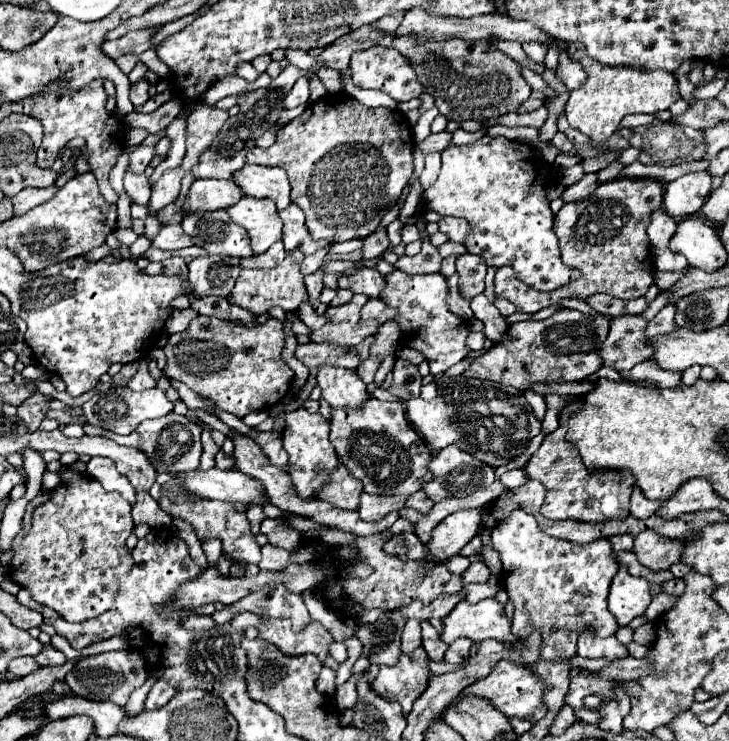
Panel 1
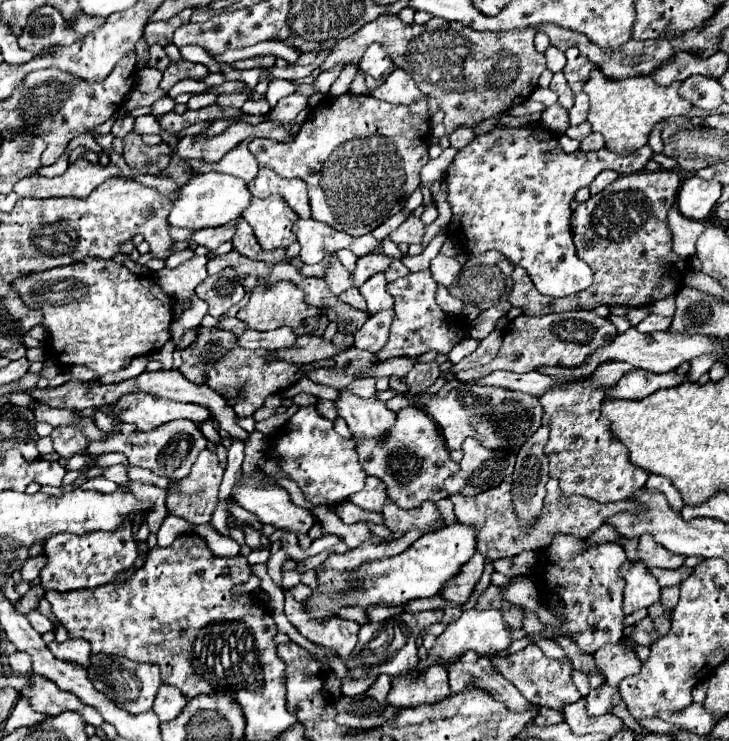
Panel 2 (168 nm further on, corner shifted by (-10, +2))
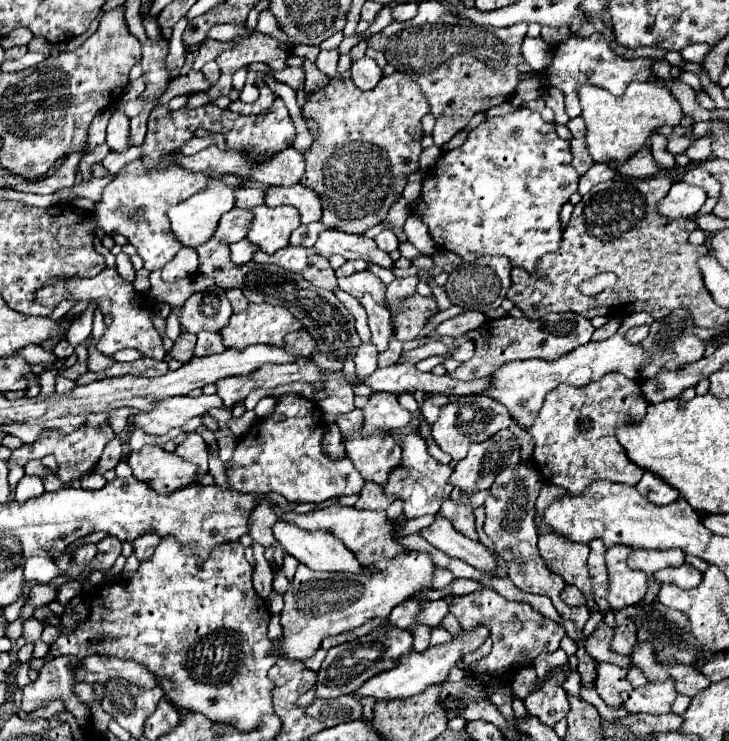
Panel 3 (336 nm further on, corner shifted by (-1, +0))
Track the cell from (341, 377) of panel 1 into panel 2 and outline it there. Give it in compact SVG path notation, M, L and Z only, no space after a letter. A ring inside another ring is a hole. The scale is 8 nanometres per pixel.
M340 392L336 408L338 414L348 422L354 440L380 438L396 420L396 414L378 398L358 398L354 394Z

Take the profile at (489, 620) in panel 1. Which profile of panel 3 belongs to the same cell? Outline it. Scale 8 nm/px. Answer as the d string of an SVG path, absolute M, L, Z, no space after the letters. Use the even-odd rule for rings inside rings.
M479 624L471 630L461 630L461 634L453 636L451 642L447 644L439 644L439 646L429 646L425 652L411 652L411 654L405 654L405 658L399 662L399 666L383 672L383 674L377 674L375 678L367 680L355 694L357 696L373 696L377 700L389 700L389 698L409 698L409 696L415 696L419 692L423 692L429 684L441 684L447 680L449 672L453 668L459 666L459 662L463 662L463 656L465 654L471 654L475 652L489 636L489 630L487 626Z

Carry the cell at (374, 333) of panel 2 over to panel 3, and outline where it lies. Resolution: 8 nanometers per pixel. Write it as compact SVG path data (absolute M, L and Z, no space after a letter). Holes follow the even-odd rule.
M363 342L355 354L355 368L359 376L367 376L377 368L377 348L373 342Z

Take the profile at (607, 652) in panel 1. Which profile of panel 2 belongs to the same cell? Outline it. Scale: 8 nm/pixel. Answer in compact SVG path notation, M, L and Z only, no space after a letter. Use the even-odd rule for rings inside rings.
M606 644L594 652L594 660L598 670L604 672L606 684L612 688L618 688L620 680L634 676L640 672L640 660L636 652L624 650L620 644Z

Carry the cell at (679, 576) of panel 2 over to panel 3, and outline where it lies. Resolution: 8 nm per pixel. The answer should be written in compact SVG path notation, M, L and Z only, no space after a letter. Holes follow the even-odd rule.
M677 566L677 568L665 568L655 572L653 576L655 580L659 580L661 584L675 584L679 588L695 588L701 580L699 580L699 570L693 566Z

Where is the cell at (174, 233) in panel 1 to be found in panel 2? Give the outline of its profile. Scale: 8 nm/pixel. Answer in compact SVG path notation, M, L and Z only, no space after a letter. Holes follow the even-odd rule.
M232 220L224 226L218 226L218 228L204 228L204 230L194 232L194 242L198 246L206 246L210 250L216 250L220 244L230 242L234 234L236 234L236 220Z

